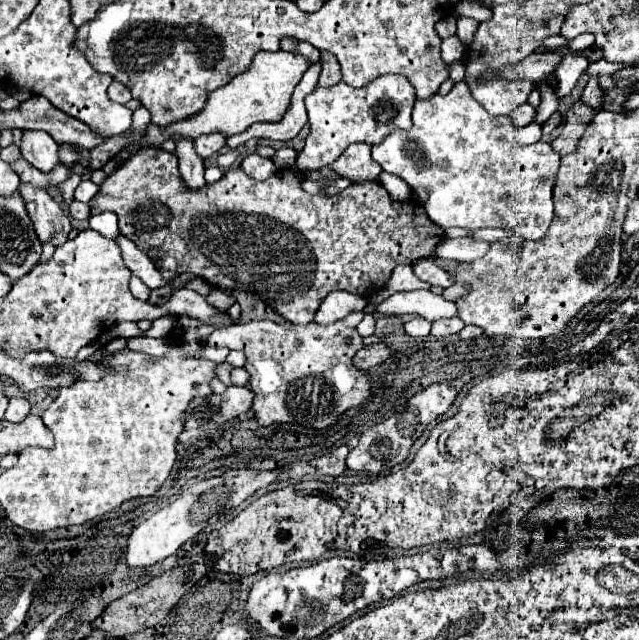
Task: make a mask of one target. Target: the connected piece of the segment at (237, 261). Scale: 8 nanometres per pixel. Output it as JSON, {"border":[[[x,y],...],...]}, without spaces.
{"border":[[[145,148],[137,156],[133,156],[131,160],[123,162],[119,166],[119,170],[101,184],[99,194],[89,200],[89,208],[91,208],[91,216],[101,214],[105,210],[115,212],[119,216],[119,230],[121,230],[121,234],[125,238],[129,238],[149,258],[151,258],[151,250],[157,250],[159,258],[157,260],[151,258],[155,262],[157,270],[171,270],[171,272],[177,272],[177,274],[193,272],[195,276],[201,276],[211,286],[221,288],[221,290],[245,290],[245,292],[251,292],[251,294],[255,292],[275,312],[279,312],[283,318],[287,318],[295,326],[311,322],[315,312],[317,312],[317,308],[321,306],[321,302],[325,300],[325,296],[329,292],[345,290],[345,292],[369,298],[371,294],[375,294],[375,290],[379,290],[391,278],[391,272],[395,270],[397,264],[415,264],[417,260],[423,260],[423,258],[435,258],[435,248],[445,240],[445,230],[429,220],[425,208],[421,208],[421,204],[417,200],[393,202],[393,198],[387,194],[387,190],[379,182],[351,184],[341,194],[329,198],[329,196],[321,196],[321,194],[307,194],[301,188],[301,176],[297,176],[297,174],[293,176],[289,170],[279,170],[279,174],[275,174],[275,176],[263,180],[263,182],[257,182],[257,180],[249,178],[241,168],[231,168],[227,174],[223,174],[223,180],[219,180],[215,184],[205,184],[199,190],[191,190],[181,180],[181,174],[179,174],[179,168],[177,168],[177,156],[169,154],[169,152],[161,150],[161,148]]]}

